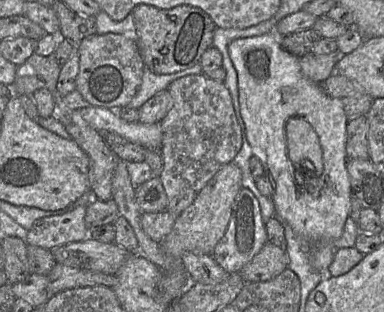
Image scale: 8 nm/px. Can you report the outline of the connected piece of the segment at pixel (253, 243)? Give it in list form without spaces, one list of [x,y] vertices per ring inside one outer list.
[[[242,186],[233,202],[226,232],[215,246],[212,257],[227,273],[239,273],[266,244],[265,225],[258,199],[250,189]]]

